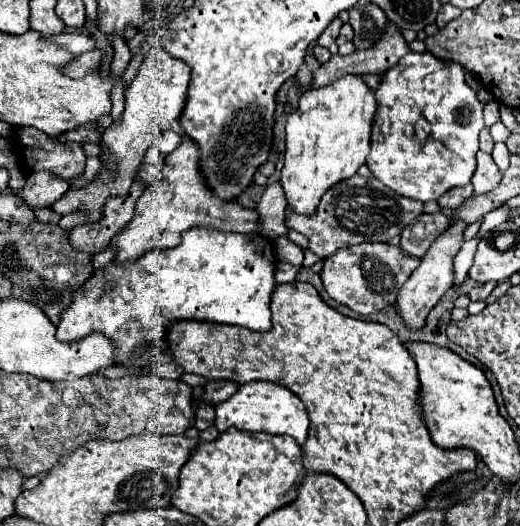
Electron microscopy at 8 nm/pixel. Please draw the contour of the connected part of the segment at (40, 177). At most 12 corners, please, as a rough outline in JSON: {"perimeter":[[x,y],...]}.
{"perimeter":[[47,170],[31,172],[19,196],[49,208],[69,184]]}

